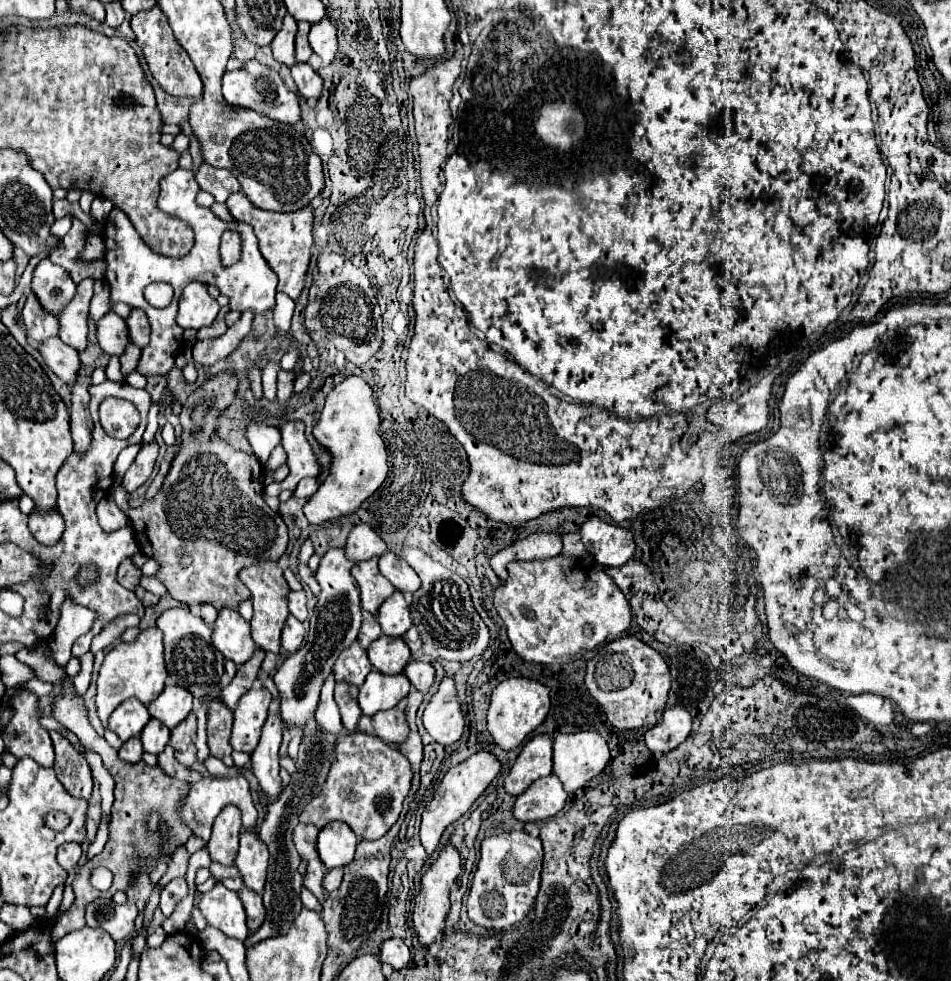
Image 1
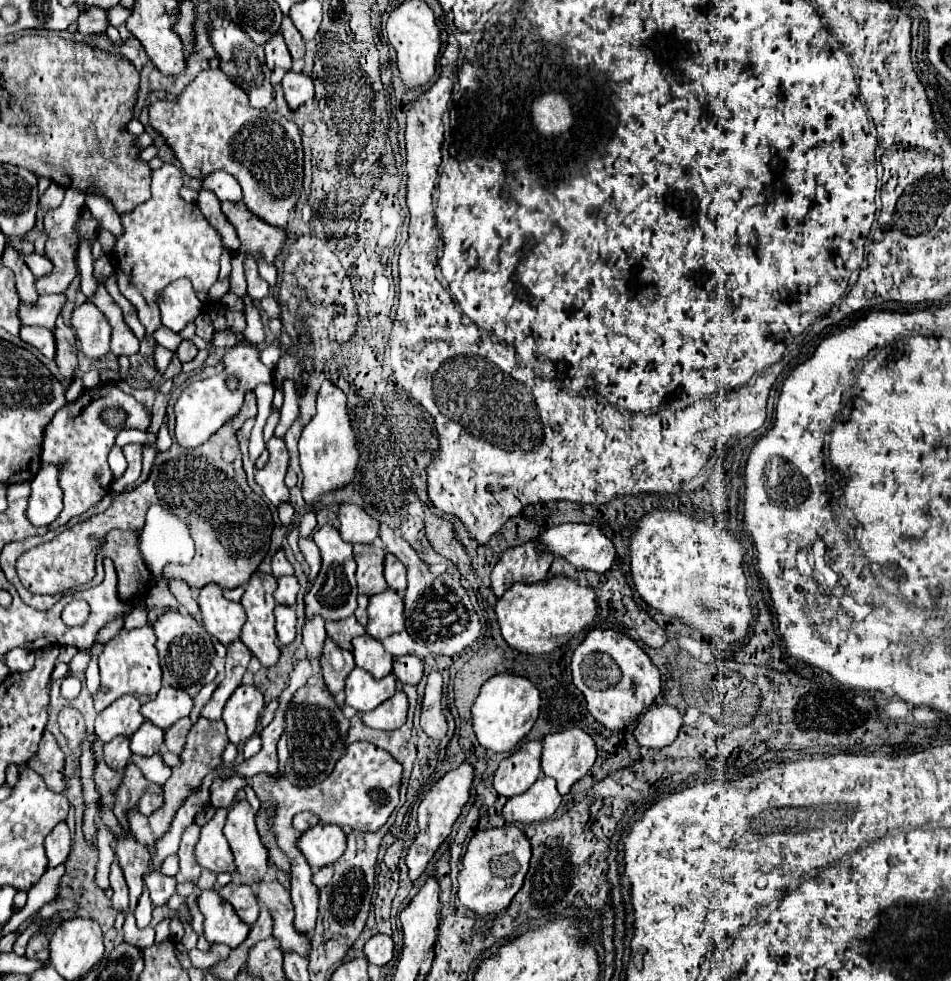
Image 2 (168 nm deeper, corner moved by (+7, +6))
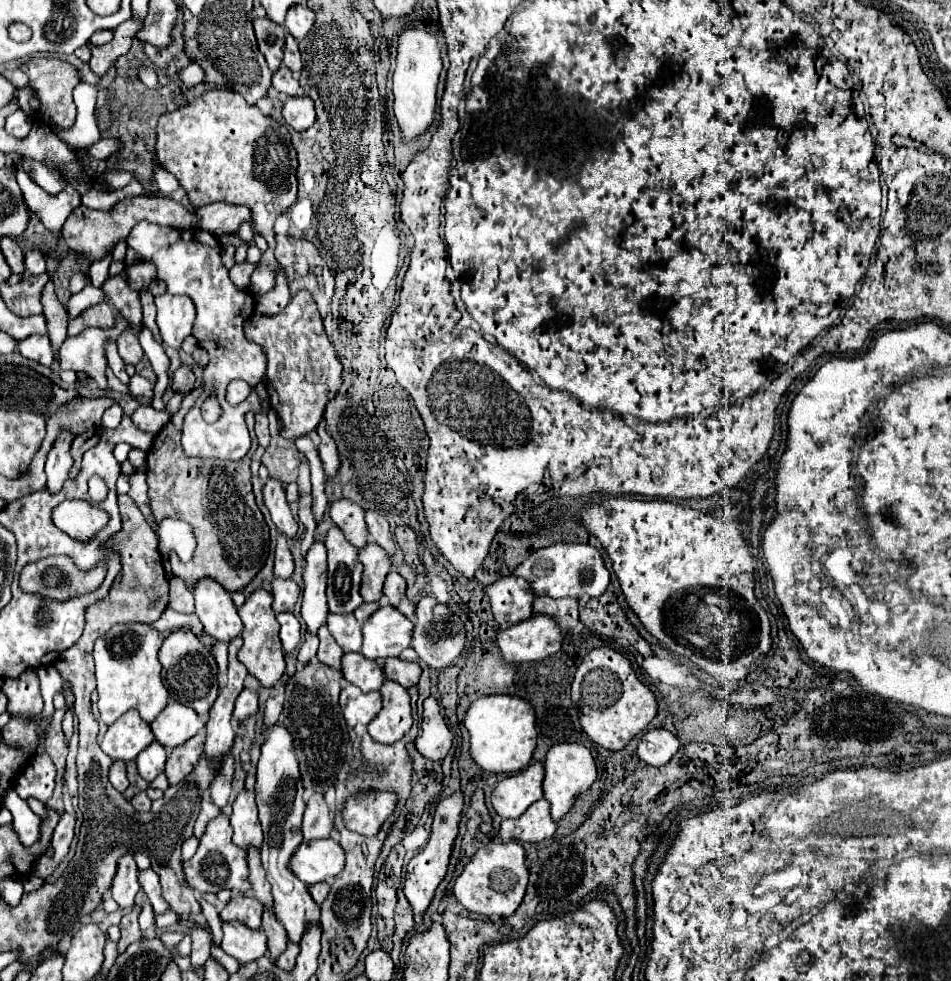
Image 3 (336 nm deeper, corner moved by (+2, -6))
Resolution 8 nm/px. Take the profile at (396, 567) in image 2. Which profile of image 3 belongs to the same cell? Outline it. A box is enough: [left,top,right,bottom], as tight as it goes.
[383,570,405,606]

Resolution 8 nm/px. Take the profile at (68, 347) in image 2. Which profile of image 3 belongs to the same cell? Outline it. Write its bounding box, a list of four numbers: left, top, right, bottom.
[41,282,69,352]

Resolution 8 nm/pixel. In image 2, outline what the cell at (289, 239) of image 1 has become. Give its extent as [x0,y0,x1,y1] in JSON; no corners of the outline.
[220,202,286,264]

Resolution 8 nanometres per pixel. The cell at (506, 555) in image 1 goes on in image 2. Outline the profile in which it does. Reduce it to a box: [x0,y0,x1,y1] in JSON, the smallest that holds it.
[490,542,554,598]

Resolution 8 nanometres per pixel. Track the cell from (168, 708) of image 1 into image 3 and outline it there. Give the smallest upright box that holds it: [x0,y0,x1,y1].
[151,702,203,748]

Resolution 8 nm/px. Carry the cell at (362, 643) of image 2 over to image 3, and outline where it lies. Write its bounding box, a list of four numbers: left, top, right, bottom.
[343,652,385,692]

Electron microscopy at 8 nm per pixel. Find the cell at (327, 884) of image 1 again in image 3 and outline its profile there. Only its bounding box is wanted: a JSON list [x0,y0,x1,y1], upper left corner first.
[309,882,331,904]

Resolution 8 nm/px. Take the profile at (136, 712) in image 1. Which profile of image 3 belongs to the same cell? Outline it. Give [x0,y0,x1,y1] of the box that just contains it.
[101,710,153,760]

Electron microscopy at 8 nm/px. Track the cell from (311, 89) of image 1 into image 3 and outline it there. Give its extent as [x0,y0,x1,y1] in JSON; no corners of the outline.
[283,96,315,132]

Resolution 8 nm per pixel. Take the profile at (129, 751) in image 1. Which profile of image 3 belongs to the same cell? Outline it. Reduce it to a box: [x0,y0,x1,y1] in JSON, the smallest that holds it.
[109,760,129,792]

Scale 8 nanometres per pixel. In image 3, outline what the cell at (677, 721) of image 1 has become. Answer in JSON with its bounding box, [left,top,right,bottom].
[637,728,681,768]

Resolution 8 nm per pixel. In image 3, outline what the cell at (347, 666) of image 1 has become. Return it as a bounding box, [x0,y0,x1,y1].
[327,614,363,652]

